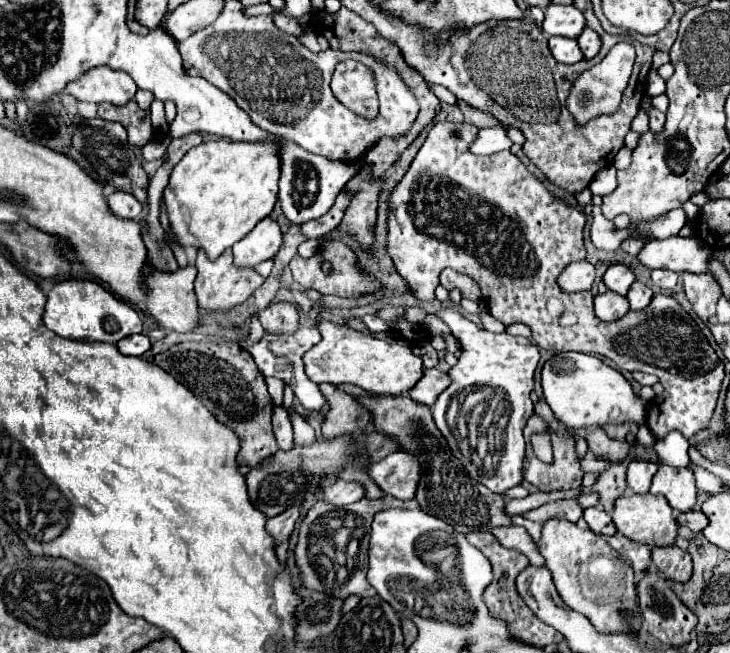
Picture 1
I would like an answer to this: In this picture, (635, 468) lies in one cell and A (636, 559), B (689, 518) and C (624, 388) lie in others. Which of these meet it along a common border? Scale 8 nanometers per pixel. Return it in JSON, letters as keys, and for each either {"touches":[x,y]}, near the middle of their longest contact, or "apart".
{"A":"apart","B":"apart","C":"apart"}

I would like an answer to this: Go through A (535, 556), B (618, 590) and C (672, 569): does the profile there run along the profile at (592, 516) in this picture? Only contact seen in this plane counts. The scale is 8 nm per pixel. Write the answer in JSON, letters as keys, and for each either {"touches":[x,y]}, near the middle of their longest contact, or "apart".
{"A":"apart","B":{"touches":[596,533]},"C":"apart"}

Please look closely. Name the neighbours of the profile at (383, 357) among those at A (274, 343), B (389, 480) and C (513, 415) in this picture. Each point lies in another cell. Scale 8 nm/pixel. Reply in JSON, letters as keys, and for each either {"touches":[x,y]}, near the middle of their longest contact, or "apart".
{"A":{"touches":[304,354]},"B":"apart","C":{"touches":[442,391]}}

